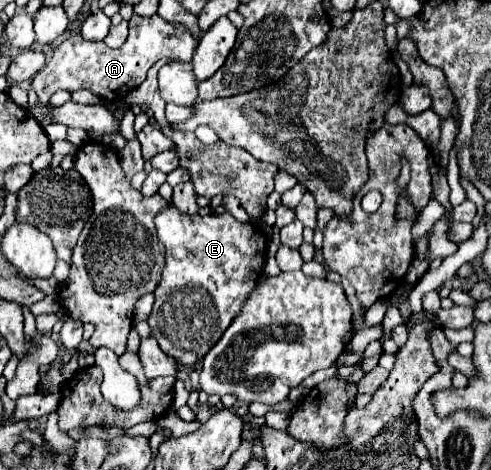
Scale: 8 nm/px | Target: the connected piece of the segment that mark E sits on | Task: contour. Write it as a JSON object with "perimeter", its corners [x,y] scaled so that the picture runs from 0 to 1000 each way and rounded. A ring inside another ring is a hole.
{"perimeter":[[[354,436],[316,460],[316,485],[336,519],[340,557],[299,685],[340,757],[360,770],[401,774],[442,732],[499,626],[523,604],[544,549],[544,506],[519,477],[495,477],[470,455],[397,455],[393,468]]]}

